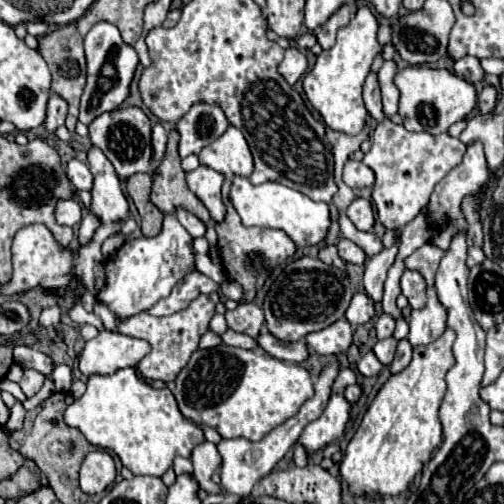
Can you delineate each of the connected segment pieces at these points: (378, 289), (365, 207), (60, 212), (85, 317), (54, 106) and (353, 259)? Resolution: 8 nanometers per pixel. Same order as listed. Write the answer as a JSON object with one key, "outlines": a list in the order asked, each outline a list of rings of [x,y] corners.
{"outlines":[[[[395,229],[395,245],[391,245],[389,249],[383,249],[379,255],[369,257],[365,263],[365,277],[363,277],[363,285],[367,289],[367,295],[377,303],[381,301],[383,295],[383,283],[387,279],[387,271],[391,267],[391,263],[395,263],[395,255],[399,253],[399,239],[401,239],[401,231]]],[[[357,197],[345,211],[349,215],[349,219],[353,221],[353,225],[361,231],[369,231],[373,229],[375,223],[375,213],[373,213],[373,203],[369,199]]],[[[59,199],[55,217],[59,225],[69,225],[75,227],[81,221],[81,205],[75,199]]],[[[75,303],[75,305],[71,307],[69,317],[71,317],[77,325],[85,325],[85,323],[89,323],[89,325],[95,325],[99,331],[103,331],[103,329],[105,329],[103,321],[101,321],[93,311],[87,311],[81,303]]],[[[51,95],[49,103],[47,103],[47,117],[45,117],[45,129],[47,133],[55,133],[57,127],[61,127],[65,123],[65,115],[67,115],[67,103],[59,97],[59,95]]],[[[341,239],[339,245],[337,245],[337,249],[339,249],[339,257],[341,257],[345,263],[363,265],[365,259],[367,259],[367,253],[365,253],[359,245],[355,245],[353,241],[349,241],[349,239]]]]}

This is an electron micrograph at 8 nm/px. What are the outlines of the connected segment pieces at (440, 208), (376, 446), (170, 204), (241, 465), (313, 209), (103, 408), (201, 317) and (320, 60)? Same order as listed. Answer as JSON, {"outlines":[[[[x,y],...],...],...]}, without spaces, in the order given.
{"outlines":[[[[473,143],[467,147],[467,153],[463,155],[463,161],[451,169],[447,173],[445,179],[441,179],[431,195],[431,201],[429,201],[429,207],[431,207],[431,217],[429,217],[429,223],[431,225],[445,225],[445,223],[457,223],[463,231],[465,231],[465,219],[461,215],[461,201],[465,195],[471,195],[471,193],[477,193],[481,185],[485,185],[489,179],[489,171],[487,171],[487,161],[485,161],[485,155],[483,155],[483,147],[481,143]]],[[[449,327],[443,331],[439,339],[427,345],[419,345],[413,349],[413,359],[411,363],[401,371],[395,373],[387,379],[387,383],[379,389],[375,399],[371,401],[367,413],[363,415],[363,421],[359,429],[355,431],[353,439],[347,445],[345,457],[341,461],[341,477],[349,481],[349,487],[355,495],[399,495],[403,493],[413,477],[421,471],[423,463],[427,463],[433,455],[433,451],[441,445],[443,431],[441,431],[441,421],[439,421],[439,405],[445,395],[445,373],[453,367],[453,351],[451,345],[455,341],[455,331]]],[[[175,129],[169,131],[165,157],[153,175],[151,201],[163,213],[173,213],[175,207],[185,207],[201,221],[209,221],[211,219],[209,211],[203,207],[203,203],[197,199],[195,193],[191,193],[191,189],[185,183],[185,173],[181,169],[181,159],[177,153],[177,141],[179,141],[179,133]]],[[[331,363],[331,365],[327,365],[325,369],[323,369],[323,373],[319,375],[319,379],[315,381],[315,395],[309,399],[309,401],[305,401],[303,403],[303,407],[299,409],[299,413],[295,415],[295,417],[291,417],[291,419],[287,419],[283,425],[279,425],[279,427],[275,427],[271,433],[267,433],[261,441],[247,441],[247,439],[223,439],[219,445],[217,445],[217,449],[219,449],[219,453],[221,453],[221,457],[223,457],[223,463],[221,463],[221,485],[223,485],[223,489],[227,491],[227,493],[235,493],[235,495],[249,495],[249,491],[253,489],[253,485],[261,479],[261,477],[265,477],[275,465],[277,465],[277,461],[281,461],[283,457],[285,457],[285,453],[291,449],[291,445],[301,437],[301,433],[303,433],[303,429],[307,427],[307,423],[311,423],[311,421],[315,421],[321,413],[323,413],[323,409],[325,409],[325,405],[327,405],[327,401],[329,401],[329,395],[331,395],[331,385],[333,385],[333,381],[337,379],[337,363]]],[[[233,177],[233,187],[229,193],[233,207],[237,209],[245,227],[269,227],[285,231],[297,247],[311,247],[325,241],[331,217],[327,203],[315,203],[307,195],[289,189],[281,183],[269,181],[261,185],[251,185],[245,177]]],[[[133,367],[119,369],[113,375],[93,375],[83,397],[65,409],[65,423],[79,429],[89,443],[115,451],[133,475],[161,477],[177,455],[191,457],[191,449],[205,441],[203,431],[183,417],[173,393],[145,385]]],[[[217,293],[199,295],[199,299],[191,301],[191,305],[187,309],[177,311],[175,315],[153,317],[153,315],[147,315],[147,313],[139,313],[139,315],[133,315],[131,319],[117,321],[115,331],[123,333],[123,335],[129,335],[129,337],[145,339],[151,345],[151,353],[147,353],[137,365],[137,369],[141,371],[143,377],[173,381],[175,375],[179,375],[179,371],[187,365],[187,359],[191,359],[191,355],[197,351],[199,339],[209,329],[209,321],[211,321],[211,315],[215,315],[215,305],[217,303],[219,303]]],[[[359,7],[351,23],[337,31],[337,43],[317,57],[313,69],[303,79],[303,91],[309,103],[321,113],[325,125],[335,131],[357,135],[365,125],[367,109],[363,105],[361,89],[373,59],[383,53],[383,45],[377,41],[377,29],[379,23],[375,13],[369,7]]]]}

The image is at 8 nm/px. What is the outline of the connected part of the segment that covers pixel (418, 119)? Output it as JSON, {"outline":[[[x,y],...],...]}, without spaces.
{"outline":[[[409,65],[395,75],[395,85],[401,93],[399,97],[399,115],[405,129],[409,131],[427,131],[427,133],[445,133],[453,123],[467,117],[477,105],[477,89],[473,83],[447,69],[431,69],[421,65]]]}

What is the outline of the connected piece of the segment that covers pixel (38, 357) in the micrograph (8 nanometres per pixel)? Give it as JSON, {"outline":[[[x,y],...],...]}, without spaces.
{"outline":[[[17,345],[13,349],[13,357],[17,363],[25,365],[27,369],[35,369],[35,371],[43,373],[45,377],[49,377],[53,373],[53,367],[55,367],[55,363],[49,355],[37,351],[37,349],[31,349],[27,345]]]}

